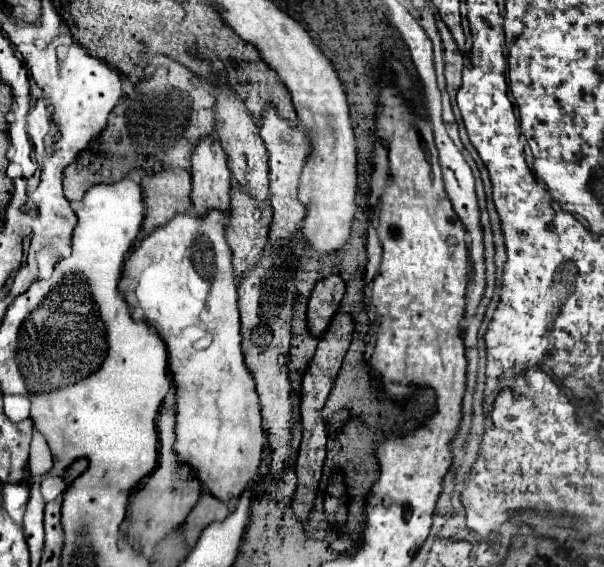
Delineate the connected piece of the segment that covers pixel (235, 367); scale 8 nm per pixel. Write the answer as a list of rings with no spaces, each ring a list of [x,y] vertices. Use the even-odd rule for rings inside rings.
[[[208,210],[204,216],[182,212],[176,214],[168,224],[158,226],[126,258],[120,292],[132,306],[132,318],[140,320],[142,316],[142,320],[154,326],[160,338],[166,342],[170,370],[174,374],[178,412],[174,450],[182,456],[182,460],[186,460],[186,464],[194,464],[194,468],[198,468],[204,490],[232,504],[258,472],[266,432],[262,428],[260,400],[254,380],[248,374],[240,348],[238,294],[236,276],[230,262],[232,250],[226,242],[226,218],[226,212],[222,210]]]

